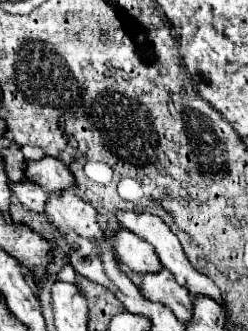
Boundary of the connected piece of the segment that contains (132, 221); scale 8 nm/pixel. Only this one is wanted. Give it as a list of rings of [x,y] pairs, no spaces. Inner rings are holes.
[[[120,211],[116,217],[118,217],[118,221],[120,221],[126,229],[130,229],[132,233],[136,233],[140,239],[146,239],[146,241],[156,249],[156,253],[158,253],[162,265],[164,265],[168,271],[172,271],[172,275],[176,277],[176,281],[178,281],[180,285],[184,285],[192,295],[206,295],[206,297],[214,299],[216,303],[224,305],[224,299],[220,297],[220,291],[218,291],[218,287],[214,285],[214,281],[212,281],[210,277],[202,275],[200,271],[196,271],[196,269],[190,265],[188,257],[186,257],[184,251],[182,251],[182,245],[180,245],[178,237],[166,227],[166,223],[164,223],[160,217],[150,215],[150,213],[140,213],[140,215],[136,215],[136,213],[122,213],[122,211]]]

